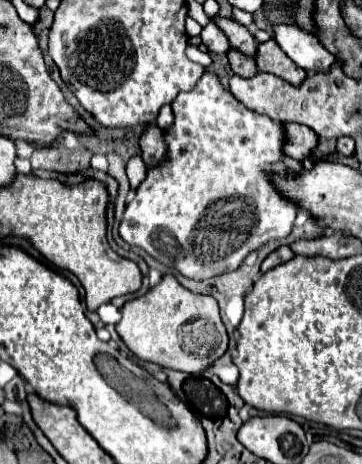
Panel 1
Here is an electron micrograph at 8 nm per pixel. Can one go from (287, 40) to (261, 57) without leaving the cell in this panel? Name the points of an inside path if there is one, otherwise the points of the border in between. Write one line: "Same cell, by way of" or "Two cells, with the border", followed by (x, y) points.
Two cells, with the border (273, 39), (278, 43), (281, 51), (284, 51), (290, 60), (293, 60), (293, 63), (296, 63), (306, 71)

